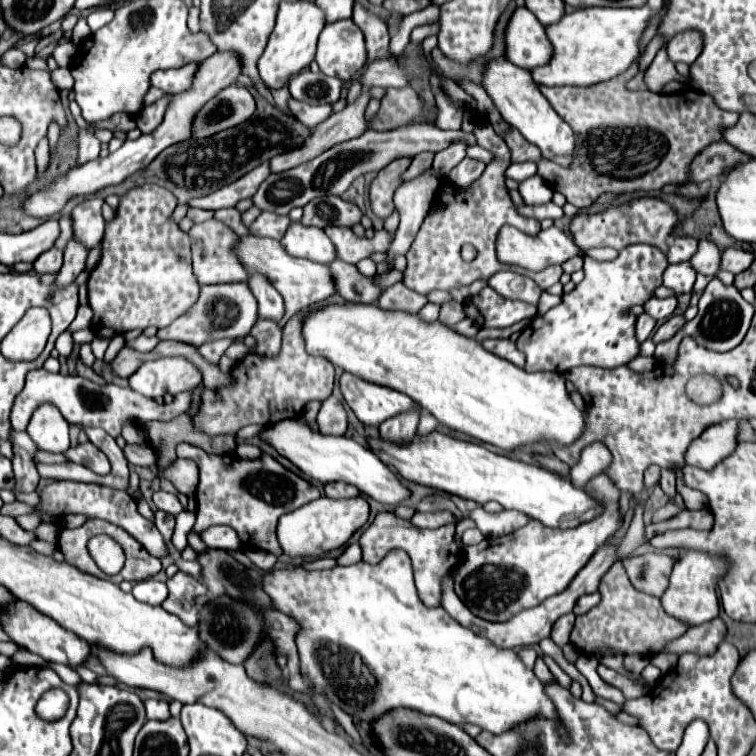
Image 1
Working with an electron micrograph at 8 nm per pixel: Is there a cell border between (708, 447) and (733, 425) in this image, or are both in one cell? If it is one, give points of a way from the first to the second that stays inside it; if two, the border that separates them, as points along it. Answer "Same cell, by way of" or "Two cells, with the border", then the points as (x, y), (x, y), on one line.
Same cell, by way of (720, 438)

